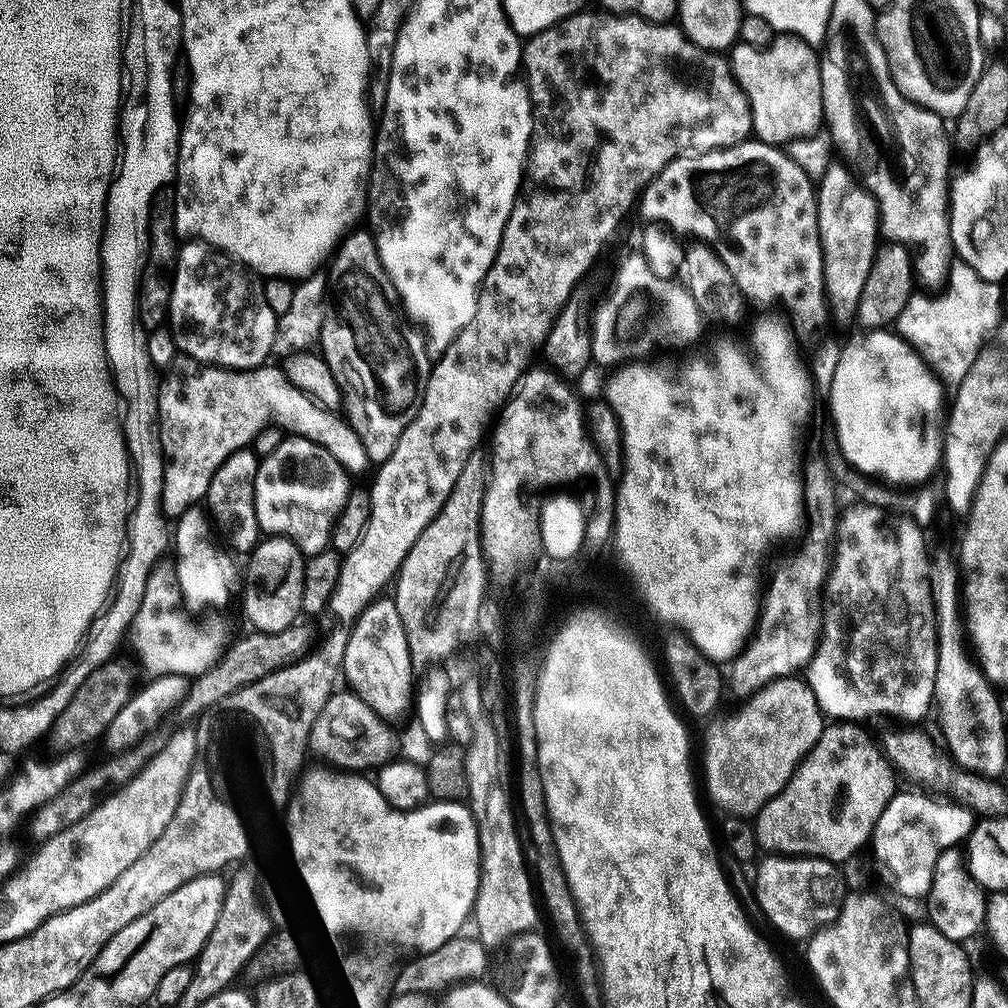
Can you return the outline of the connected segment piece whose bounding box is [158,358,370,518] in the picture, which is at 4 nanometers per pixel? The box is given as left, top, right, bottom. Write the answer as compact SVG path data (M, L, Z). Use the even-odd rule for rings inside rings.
M177 358L171 368L163 373L158 384L158 431L160 451L164 453L164 477L160 511L168 518L178 518L188 508L197 507L207 497L210 478L214 470L240 448L249 447L263 428L283 428L285 433L301 436L310 442L318 442L343 466L345 472L355 474L370 468L366 446L343 415L328 412L315 404L302 390L298 390L286 378L283 367L246 368L231 370L219 366L205 366L194 360Z

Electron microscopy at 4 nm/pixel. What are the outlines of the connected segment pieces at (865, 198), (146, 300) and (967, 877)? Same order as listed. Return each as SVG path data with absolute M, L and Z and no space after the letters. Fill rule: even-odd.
M833 162L819 177L816 189L818 230L824 250L824 288L834 314L846 320L862 298L862 286L876 257L880 231L880 205L859 179L852 177L847 163Z
M165 186L158 189L154 194L148 222L148 235L150 239L146 249L146 263L140 269L136 292L136 313L140 319L140 325L145 330L165 327L168 318L170 294L172 293L172 277L176 274L176 257L178 255L175 187Z
M959 847L947 848L934 862L934 878L926 897L928 903L927 923L932 924L946 938L957 942L968 942L976 931L983 929L988 915L986 892L977 884L968 872L966 856Z

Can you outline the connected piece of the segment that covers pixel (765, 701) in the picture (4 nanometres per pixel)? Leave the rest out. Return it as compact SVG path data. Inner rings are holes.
M781 678L761 688L737 716L724 720L704 744L704 780L712 800L736 818L752 818L790 782L808 752L824 733L826 717L821 712L811 686L800 678Z

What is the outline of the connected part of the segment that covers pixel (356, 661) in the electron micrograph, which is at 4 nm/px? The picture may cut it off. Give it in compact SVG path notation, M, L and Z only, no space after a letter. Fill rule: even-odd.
M377 598L355 624L351 625L346 654L342 665L342 676L347 687L355 692L362 702L366 702L371 710L392 722L414 702L414 682L412 686L412 667L414 661L408 643L406 630L402 626L402 618L398 618L395 599Z

